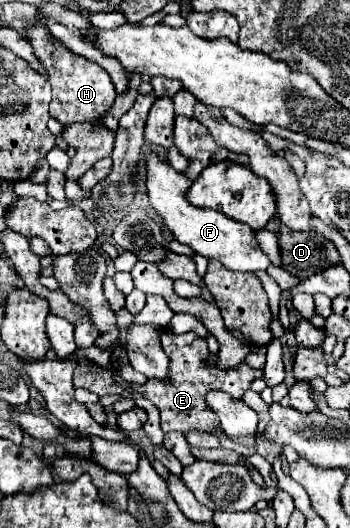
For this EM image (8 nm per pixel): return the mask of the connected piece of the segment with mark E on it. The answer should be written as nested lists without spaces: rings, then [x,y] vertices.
[[[165,330],[163,332],[163,348],[165,348],[167,356],[171,358],[171,366],[169,366],[171,382],[163,384],[159,380],[149,380],[145,386],[133,386],[135,392],[139,392],[143,398],[151,400],[159,408],[163,432],[171,432],[171,430],[179,430],[179,432],[207,430],[207,432],[211,432],[211,430],[219,428],[219,418],[205,404],[205,394],[209,390],[223,390],[239,400],[249,390],[249,384],[255,378],[263,376],[263,370],[251,368],[245,362],[227,372],[219,370],[217,366],[204,367],[203,360],[207,358],[207,342],[193,332],[175,336]]]

